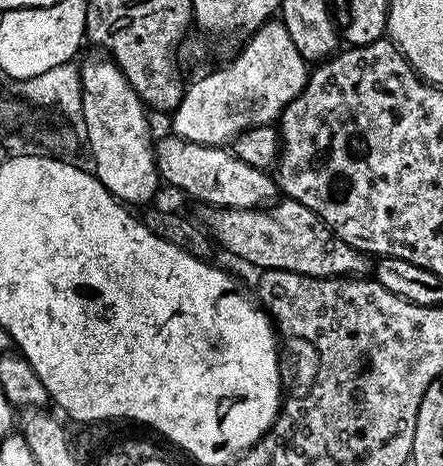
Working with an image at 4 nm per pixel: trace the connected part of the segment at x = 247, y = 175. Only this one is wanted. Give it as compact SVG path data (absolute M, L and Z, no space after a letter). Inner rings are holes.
M167 136L155 143L156 171L160 173L161 179L172 186L177 186L184 194L197 198L208 208L219 208L222 210L254 210L271 203L278 194L278 183L271 173L254 168L246 164L231 149L222 146L203 146L197 142L187 142L184 138Z

